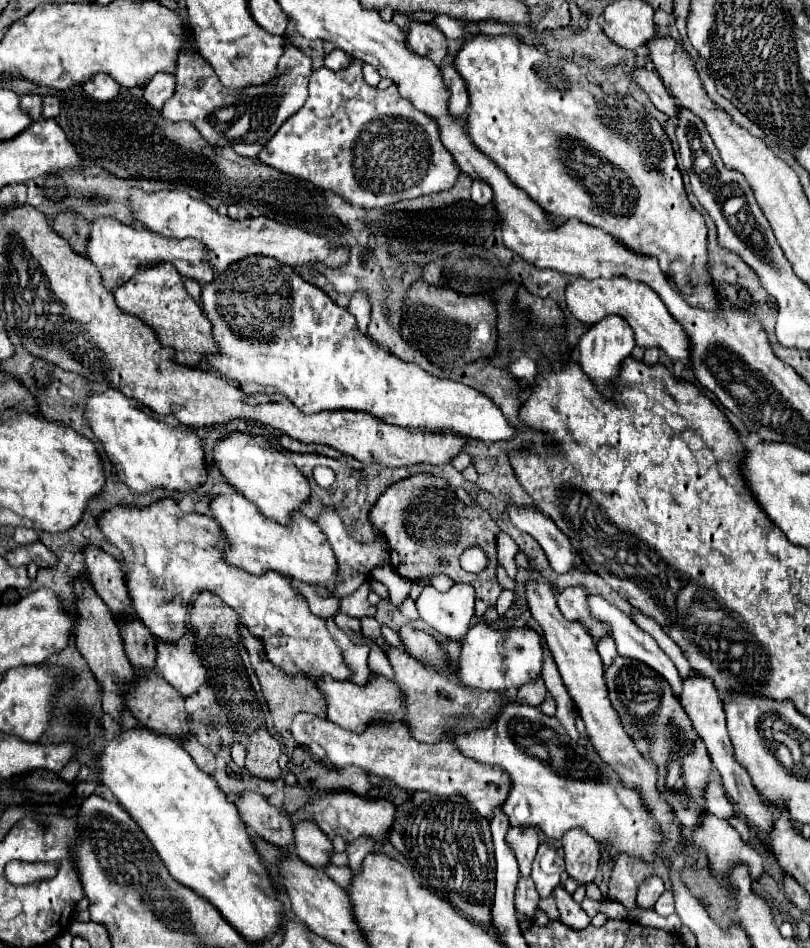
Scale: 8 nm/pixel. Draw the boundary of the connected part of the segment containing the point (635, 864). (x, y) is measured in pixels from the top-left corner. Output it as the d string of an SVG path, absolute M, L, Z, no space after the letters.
M619 854L617 860L615 860L615 866L613 866L611 880L609 880L609 898L625 904L629 910L639 908L639 904L635 900L637 888L651 874L661 876L667 884L667 890L669 890L667 866L663 864L661 858L655 858L653 862L645 862L637 856Z

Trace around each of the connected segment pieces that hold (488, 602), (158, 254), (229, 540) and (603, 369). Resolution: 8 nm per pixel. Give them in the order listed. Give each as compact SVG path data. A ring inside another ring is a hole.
M415 472L409 478L397 480L377 498L375 506L369 510L369 520L389 542L391 568L397 574L401 574L407 580L423 580L431 574L447 574L455 582L467 582L475 588L477 616L481 616L481 612L485 612L487 606L495 606L499 592L503 590L495 578L495 546L499 528L489 516L489 512L483 510L479 504L475 506L475 510L461 504L457 500L455 490L449 486L445 478ZM473 546L481 548L489 558L489 566L479 574L465 572L459 564L459 556Z
M99 216L91 222L87 256L101 272L101 282L107 290L115 290L119 284L127 282L139 268L143 268L147 264L159 264L159 262L171 262L181 276L193 278L199 284L213 280L213 268L207 268L205 248L197 240L191 240L191 238L175 240L175 238L155 236L153 232L147 232L145 228L127 226L115 218L107 218L107 216Z
M239 492L219 494L211 498L209 510L225 536L225 546L221 548L221 554L231 566L243 568L251 574L275 570L283 576L293 576L305 584L321 584L325 588L327 584L331 584L331 576L335 574L335 556L331 556L331 546L327 544L327 540L323 540L323 532L319 532L319 526L301 512L295 512L289 524L279 524L265 518Z
M615 314L605 316L599 324L593 324L583 332L583 336L579 338L579 362L591 376L591 380L597 384L599 392L609 392L609 394L613 392L613 382L615 376L619 374L619 366L631 354L633 346L635 346L635 336L631 332L631 326L627 324L627 320Z

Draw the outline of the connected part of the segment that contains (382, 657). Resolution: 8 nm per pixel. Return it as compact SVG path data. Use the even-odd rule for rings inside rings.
M372 643L370 646L368 667L370 670L378 671L388 680L395 682L394 670L392 669L384 652L375 643Z

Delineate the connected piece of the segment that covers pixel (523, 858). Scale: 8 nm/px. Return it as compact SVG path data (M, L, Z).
M511 828L507 842L513 848L521 876L531 876L531 864L539 848L539 834L535 828Z

